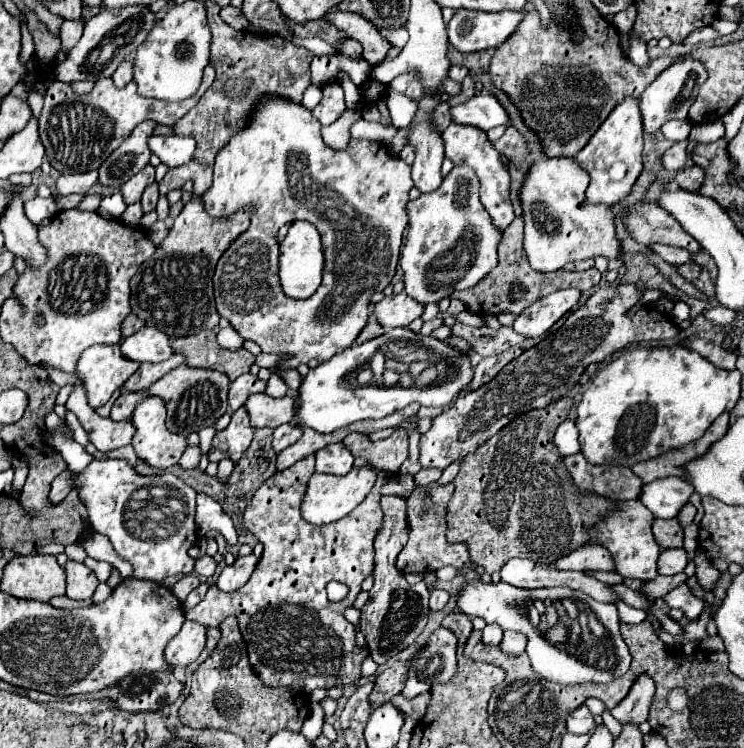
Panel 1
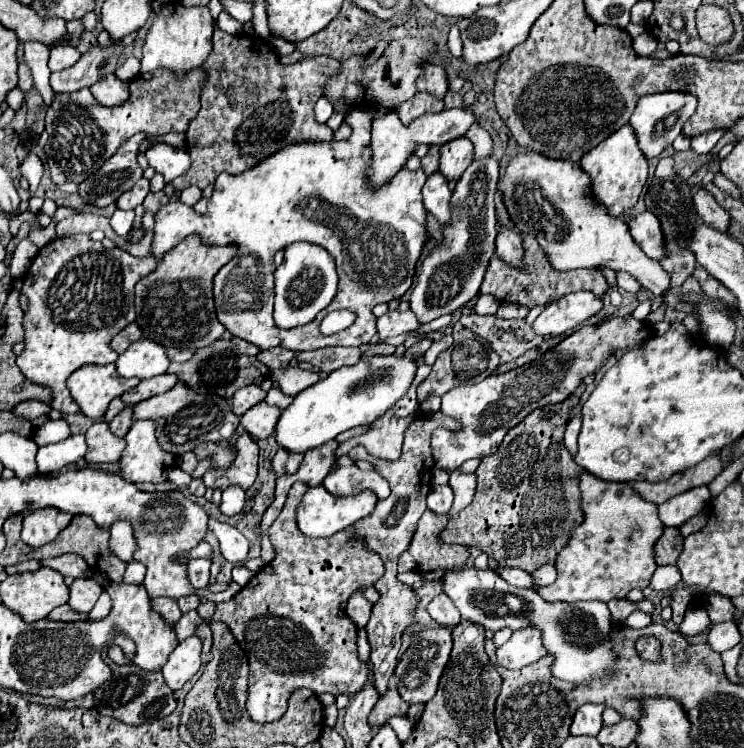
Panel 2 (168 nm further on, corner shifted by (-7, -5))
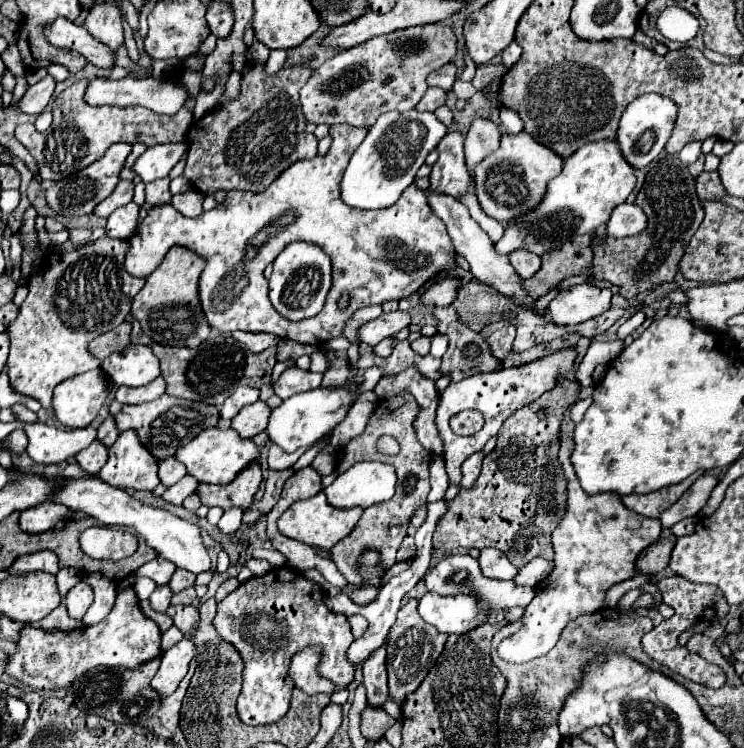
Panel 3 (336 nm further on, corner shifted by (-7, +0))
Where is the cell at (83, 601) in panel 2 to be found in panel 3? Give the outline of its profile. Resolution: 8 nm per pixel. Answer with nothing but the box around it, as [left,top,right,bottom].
[64,581,94,619]

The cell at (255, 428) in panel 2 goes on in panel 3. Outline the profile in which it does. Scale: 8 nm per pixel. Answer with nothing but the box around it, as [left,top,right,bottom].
[232,401,270,439]

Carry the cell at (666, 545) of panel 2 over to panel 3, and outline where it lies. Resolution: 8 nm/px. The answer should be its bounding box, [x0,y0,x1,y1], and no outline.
[638,529,676,573]

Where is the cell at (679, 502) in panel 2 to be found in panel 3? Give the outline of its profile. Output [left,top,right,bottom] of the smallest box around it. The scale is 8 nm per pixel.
[660,473,718,527]

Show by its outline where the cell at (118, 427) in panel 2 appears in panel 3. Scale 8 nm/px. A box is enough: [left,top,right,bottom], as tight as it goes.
[98,415,120,447]

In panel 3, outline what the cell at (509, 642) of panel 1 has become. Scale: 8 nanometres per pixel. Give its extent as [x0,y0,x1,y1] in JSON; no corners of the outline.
[500,433,662,663]

